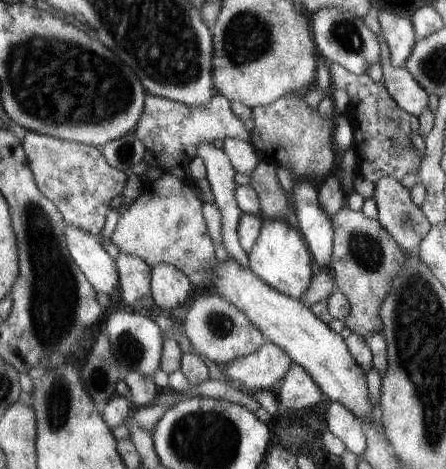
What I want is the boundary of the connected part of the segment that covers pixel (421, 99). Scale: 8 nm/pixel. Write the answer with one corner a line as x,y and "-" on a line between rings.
382,33
378,35
378,41
380,42
383,85
402,110
419,118
421,112
428,109
429,94
414,80
406,67
392,66
389,46

